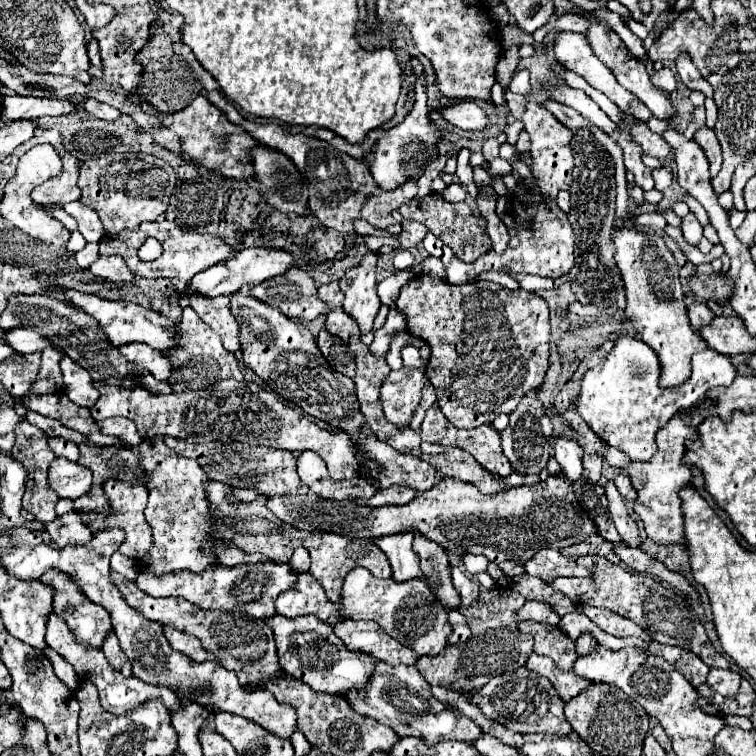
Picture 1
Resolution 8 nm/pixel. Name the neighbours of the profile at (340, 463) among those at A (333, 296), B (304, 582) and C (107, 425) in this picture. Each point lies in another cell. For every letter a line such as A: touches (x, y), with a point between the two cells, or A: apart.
A: apart
B: apart
C: touches (126, 418)

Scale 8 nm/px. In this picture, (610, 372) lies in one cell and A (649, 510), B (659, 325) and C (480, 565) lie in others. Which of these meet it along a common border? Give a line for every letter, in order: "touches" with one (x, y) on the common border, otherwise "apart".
A: touches (663, 426)
B: touches (659, 364)
C: apart

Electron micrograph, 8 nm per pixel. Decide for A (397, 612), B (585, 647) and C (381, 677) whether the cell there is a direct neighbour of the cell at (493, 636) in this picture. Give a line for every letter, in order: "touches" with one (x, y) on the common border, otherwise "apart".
A: touches (433, 654)
B: apart
C: touches (422, 676)

